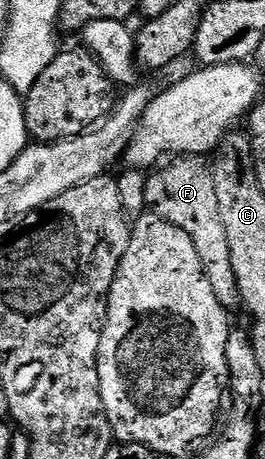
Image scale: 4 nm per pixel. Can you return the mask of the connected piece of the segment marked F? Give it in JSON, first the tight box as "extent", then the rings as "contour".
{"extent":[145,155,241,310],"contour":[[[203,155],[175,157],[161,173],[153,171],[146,179],[145,202],[158,217],[182,228],[194,241],[200,262],[205,266],[210,286],[219,303],[227,310],[241,303],[236,274],[230,259],[230,246],[224,222],[220,217],[215,176],[211,163]]]}

